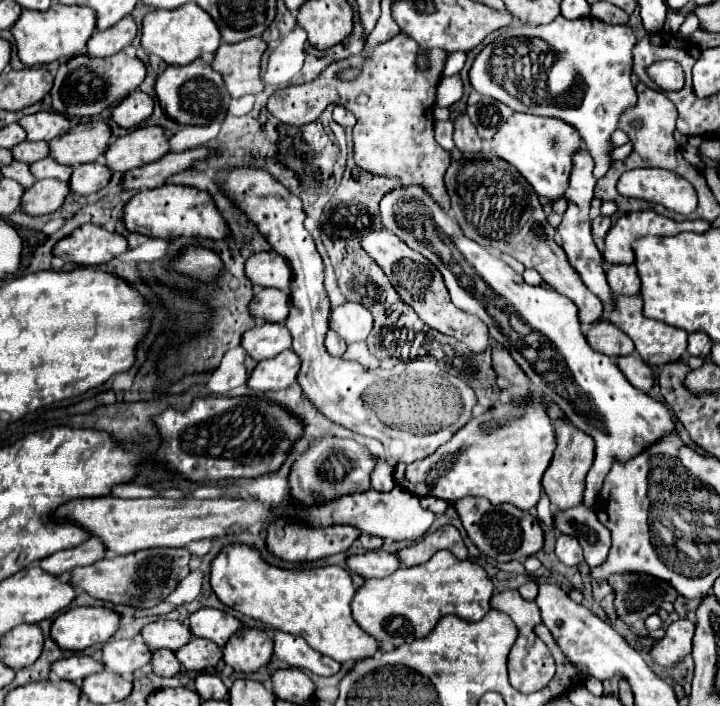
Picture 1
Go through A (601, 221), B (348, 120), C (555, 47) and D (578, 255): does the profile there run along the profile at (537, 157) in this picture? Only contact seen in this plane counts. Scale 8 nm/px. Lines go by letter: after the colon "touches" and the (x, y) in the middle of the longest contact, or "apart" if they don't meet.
A: apart
B: apart
C: touches (556, 118)
D: touches (570, 171)

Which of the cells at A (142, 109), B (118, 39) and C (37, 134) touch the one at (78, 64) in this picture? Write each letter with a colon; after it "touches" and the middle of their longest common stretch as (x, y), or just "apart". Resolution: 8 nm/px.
A: touches (123, 100)
B: touches (105, 56)
C: touches (61, 113)

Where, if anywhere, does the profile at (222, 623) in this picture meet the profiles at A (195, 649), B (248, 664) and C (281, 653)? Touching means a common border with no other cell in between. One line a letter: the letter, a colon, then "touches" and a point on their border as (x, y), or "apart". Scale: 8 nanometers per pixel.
A: touches (210, 640)
B: touches (231, 636)
C: apart

